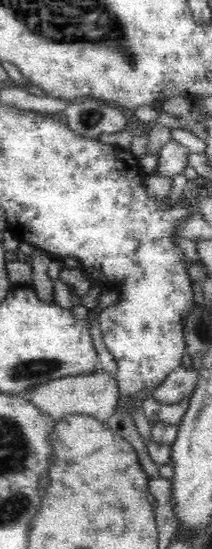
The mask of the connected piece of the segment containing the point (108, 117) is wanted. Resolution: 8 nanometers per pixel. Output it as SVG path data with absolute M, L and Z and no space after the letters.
M94 98L72 101L63 111L65 121L75 133L97 140L104 133L117 133L125 128L123 109Z

